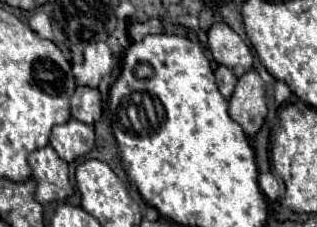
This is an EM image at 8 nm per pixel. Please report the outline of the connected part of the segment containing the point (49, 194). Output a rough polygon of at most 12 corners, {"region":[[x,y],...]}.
{"region":[[52,146],[30,152],[40,204],[74,194],[68,164]]}

